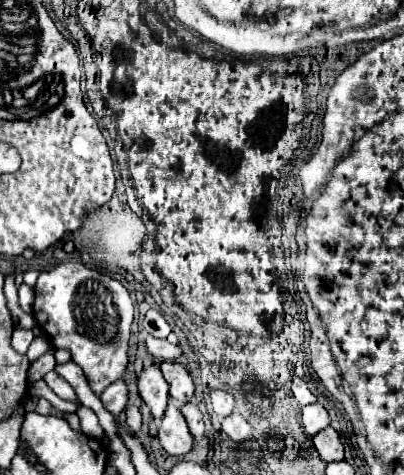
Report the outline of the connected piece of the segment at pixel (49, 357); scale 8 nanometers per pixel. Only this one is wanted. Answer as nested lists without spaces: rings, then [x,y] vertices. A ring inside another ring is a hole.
[[[49,343],[49,351],[43,353],[41,359],[37,359],[37,361],[31,363],[31,367],[27,371],[27,379],[29,381],[43,379],[43,375],[49,373],[49,371],[53,371],[53,369],[55,369],[55,347],[53,347],[53,343]]]

